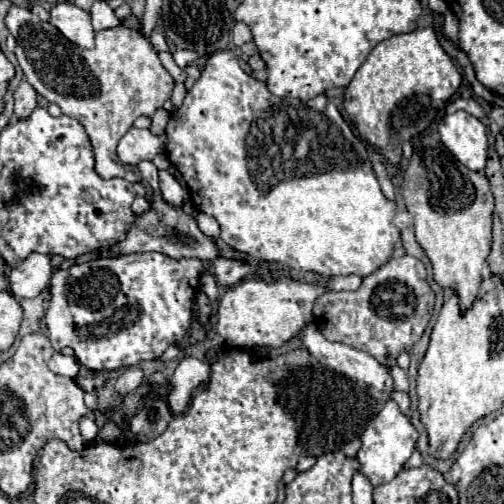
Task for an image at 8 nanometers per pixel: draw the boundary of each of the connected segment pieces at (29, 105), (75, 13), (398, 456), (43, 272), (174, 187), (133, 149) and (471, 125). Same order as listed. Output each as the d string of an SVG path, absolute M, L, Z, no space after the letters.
M27 80L19 82L13 98L15 98L15 116L17 118L29 116L31 110L37 106L37 92L35 92L35 88Z
M59 2L51 8L51 24L73 44L81 48L95 46L95 30L91 26L91 16L75 4Z
M389 400L377 416L367 424L365 432L361 434L361 450L357 452L357 460L361 462L361 472L371 480L373 486L391 482L403 468L403 464L409 460L409 456L415 450L419 434L409 422L409 418L399 410L395 400Z
M31 254L9 274L9 292L17 298L35 298L45 286L49 286L53 274L51 258L43 254Z
M167 170L159 172L159 186L161 186L163 198L169 204L175 204L175 206L183 204L183 188L181 188L181 184Z
M131 128L117 146L117 156L123 164L139 164L143 160L153 160L157 154L166 148L168 139L166 134L155 136L151 130Z
M461 110L447 114L439 122L439 136L443 146L469 170L485 170L487 132L481 120Z

